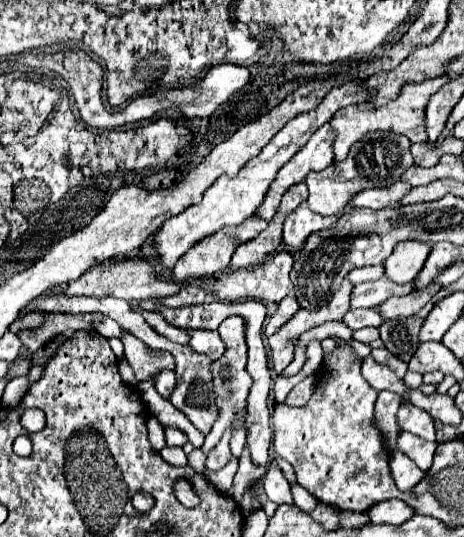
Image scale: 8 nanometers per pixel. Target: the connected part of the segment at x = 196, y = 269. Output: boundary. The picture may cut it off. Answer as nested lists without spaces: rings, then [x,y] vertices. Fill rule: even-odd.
[[[249,217],[237,227],[223,227],[223,229],[219,229],[217,233],[205,237],[195,247],[191,247],[191,251],[187,251],[187,255],[183,255],[183,259],[177,261],[177,265],[173,267],[173,279],[177,283],[187,283],[193,277],[205,277],[205,275],[215,275],[219,271],[225,271],[229,261],[231,261],[233,251],[237,249],[237,245],[241,245],[241,243],[245,243],[249,239],[255,239],[255,235],[259,235],[265,227],[267,227],[267,221],[263,221],[259,217]]]

